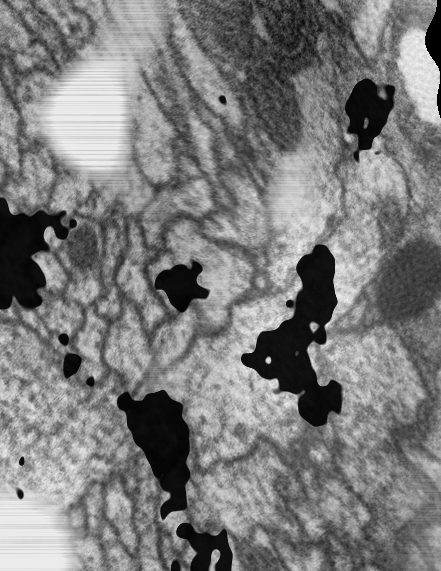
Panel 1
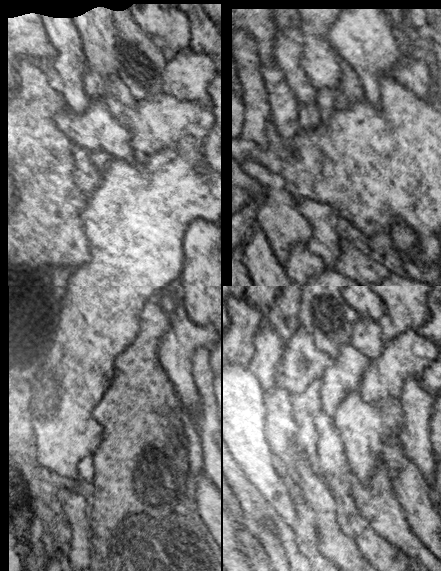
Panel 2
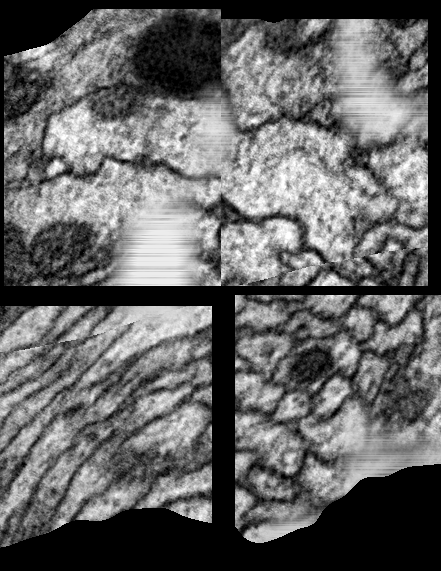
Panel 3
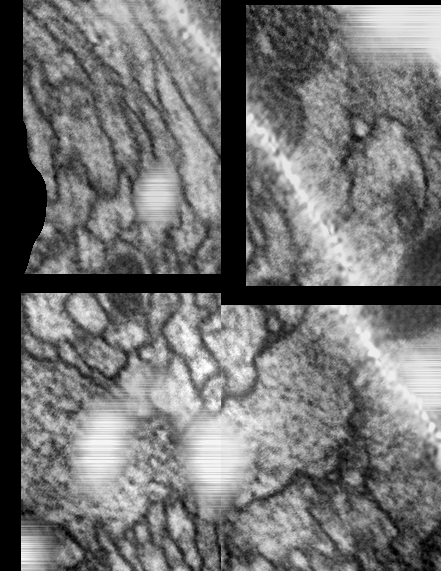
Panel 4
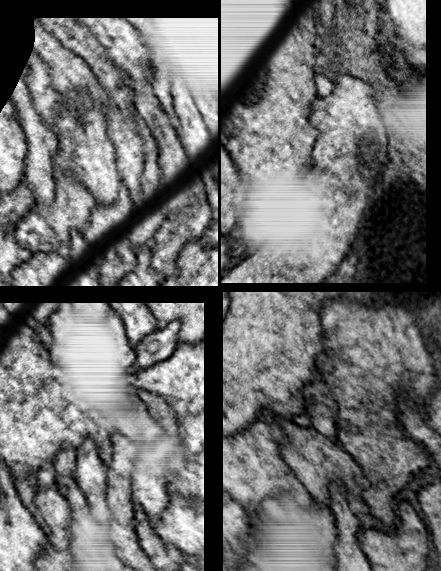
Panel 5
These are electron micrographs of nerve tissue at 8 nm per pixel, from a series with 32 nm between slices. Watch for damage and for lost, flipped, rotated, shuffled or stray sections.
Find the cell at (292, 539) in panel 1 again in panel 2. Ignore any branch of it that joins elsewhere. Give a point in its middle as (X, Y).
(154, 126)

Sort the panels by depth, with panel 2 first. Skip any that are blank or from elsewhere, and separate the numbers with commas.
2, 3, 5, 4, 1

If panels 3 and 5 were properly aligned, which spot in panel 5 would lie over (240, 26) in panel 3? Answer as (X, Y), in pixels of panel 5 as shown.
(433, 349)

